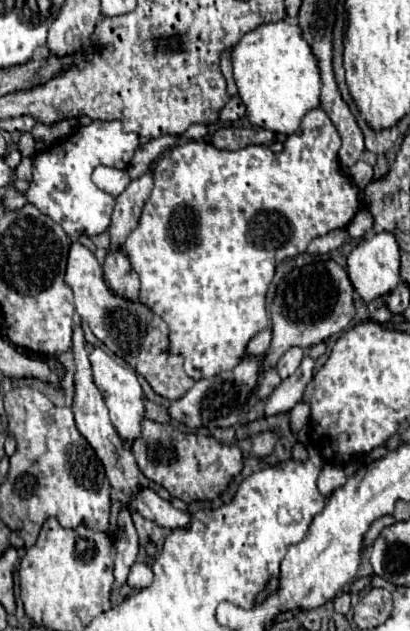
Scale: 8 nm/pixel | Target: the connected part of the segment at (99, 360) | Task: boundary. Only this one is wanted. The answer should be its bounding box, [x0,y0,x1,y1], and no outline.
[89,348,145,446]

